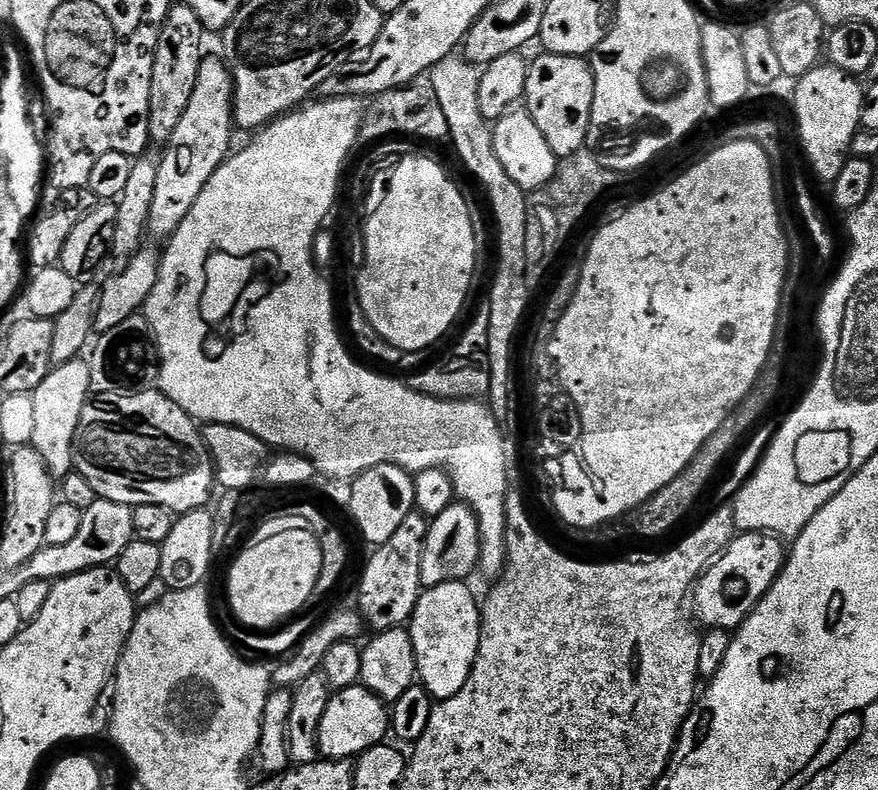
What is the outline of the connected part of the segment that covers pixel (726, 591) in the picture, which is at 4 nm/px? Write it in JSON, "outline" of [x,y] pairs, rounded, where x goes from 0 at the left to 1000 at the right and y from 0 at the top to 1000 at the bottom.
{"outline":[[[850,673],[850,675],[839,677],[837,682],[835,682],[834,687],[830,689],[829,692],[826,694],[825,697],[821,699],[820,703],[815,705],[811,718],[808,719],[806,723],[803,724],[802,728],[798,729],[797,733],[793,735],[793,743],[790,746],[790,759],[793,754],[793,780],[795,784],[798,785],[800,789],[802,789],[801,794],[803,796],[828,795],[830,797],[837,797],[842,795],[843,791],[847,789],[849,782],[851,782],[851,780],[861,771],[866,758],[868,758],[868,756],[870,756],[871,752],[875,751],[879,738],[884,735],[884,733],[886,732],[886,727],[893,719],[894,708],[895,708],[894,690],[890,687],[890,685],[885,682],[883,677],[879,677],[872,673]]]}

